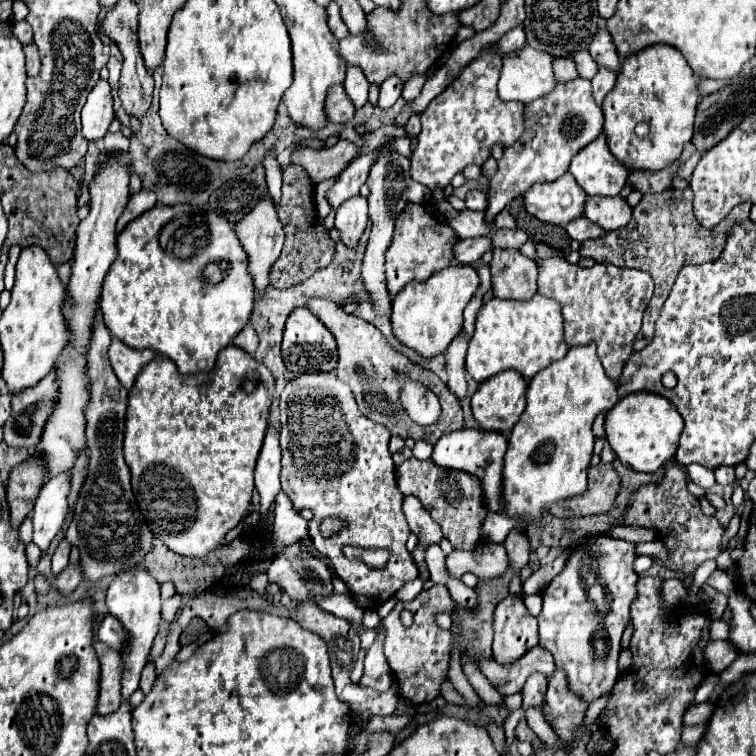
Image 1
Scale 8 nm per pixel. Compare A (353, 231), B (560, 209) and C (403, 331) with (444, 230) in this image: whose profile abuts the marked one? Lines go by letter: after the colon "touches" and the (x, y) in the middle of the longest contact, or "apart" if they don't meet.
A: apart
B: apart
C: touches (423, 280)

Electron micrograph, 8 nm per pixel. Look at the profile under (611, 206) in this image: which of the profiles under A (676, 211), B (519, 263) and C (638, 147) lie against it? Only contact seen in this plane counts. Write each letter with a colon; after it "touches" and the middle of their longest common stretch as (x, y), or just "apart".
A: touches (622, 225)
B: apart
C: apart

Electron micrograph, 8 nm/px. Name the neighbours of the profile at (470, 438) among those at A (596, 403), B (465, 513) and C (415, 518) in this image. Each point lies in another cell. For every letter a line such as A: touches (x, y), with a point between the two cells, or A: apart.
A: touches (500, 476)
B: touches (466, 471)
C: apart

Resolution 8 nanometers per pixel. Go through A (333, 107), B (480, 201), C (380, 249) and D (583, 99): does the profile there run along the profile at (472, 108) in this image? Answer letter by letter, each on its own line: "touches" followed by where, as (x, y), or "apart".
A: apart
B: apart
C: touches (416, 180)
D: touches (523, 130)

